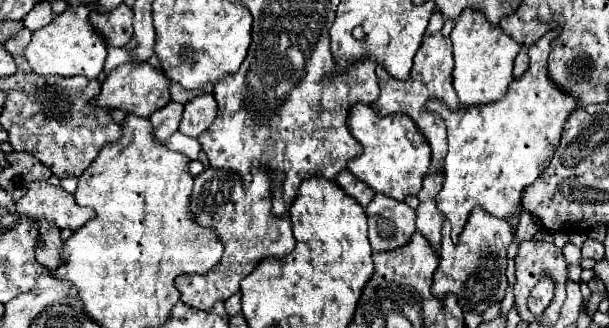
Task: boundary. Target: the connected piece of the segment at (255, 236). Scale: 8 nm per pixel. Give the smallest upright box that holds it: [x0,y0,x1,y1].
[176,168,296,310]

